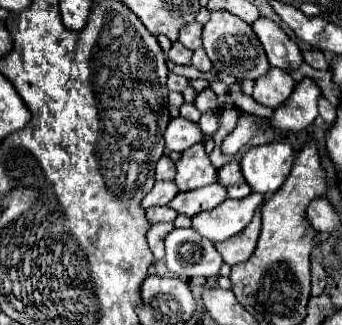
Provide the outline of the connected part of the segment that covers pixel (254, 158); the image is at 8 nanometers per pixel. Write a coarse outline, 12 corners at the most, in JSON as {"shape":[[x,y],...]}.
{"shape":[[289,143],[243,153],[239,165],[255,193],[271,195],[293,167]]}

